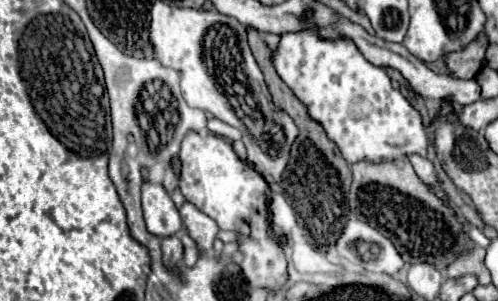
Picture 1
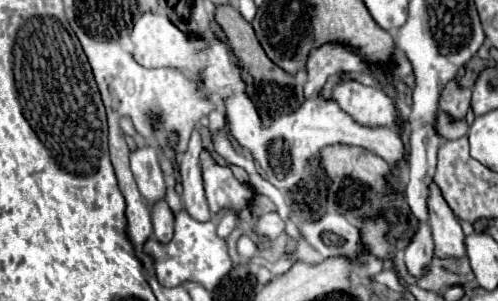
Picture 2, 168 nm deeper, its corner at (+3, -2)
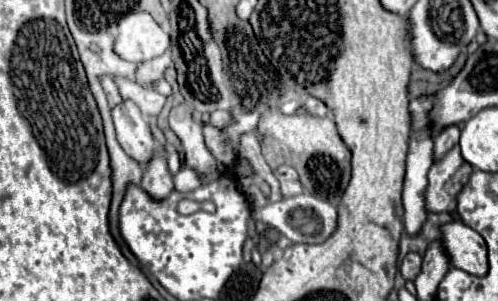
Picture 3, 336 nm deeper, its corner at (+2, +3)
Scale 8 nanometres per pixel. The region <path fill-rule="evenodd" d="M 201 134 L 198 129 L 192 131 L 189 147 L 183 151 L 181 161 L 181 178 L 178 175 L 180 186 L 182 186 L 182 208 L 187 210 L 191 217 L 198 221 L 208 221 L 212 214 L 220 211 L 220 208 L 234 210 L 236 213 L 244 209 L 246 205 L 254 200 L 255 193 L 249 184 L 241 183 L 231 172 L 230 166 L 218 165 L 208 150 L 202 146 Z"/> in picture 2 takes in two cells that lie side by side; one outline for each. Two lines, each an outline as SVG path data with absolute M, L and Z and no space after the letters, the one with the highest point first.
M198 129L192 131L189 147L181 153L183 161L181 161L181 178L178 175L178 180L182 186L180 193L182 208L187 210L191 217L203 222L211 219L212 214L205 196L202 163L200 163L200 154L204 150L201 137Z
M202 150L200 163L211 214L220 211L220 208L232 209L237 213L254 200L255 193L250 185L237 180L230 166L218 165L208 150Z

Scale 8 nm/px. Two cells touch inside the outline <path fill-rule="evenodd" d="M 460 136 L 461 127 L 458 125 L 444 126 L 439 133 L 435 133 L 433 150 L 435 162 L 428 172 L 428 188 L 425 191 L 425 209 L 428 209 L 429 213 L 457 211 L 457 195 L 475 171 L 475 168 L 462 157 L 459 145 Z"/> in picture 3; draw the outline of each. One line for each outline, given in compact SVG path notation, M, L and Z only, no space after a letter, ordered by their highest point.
M458 125L444 126L439 133L435 133L434 161L439 161L439 158L443 158L453 146L459 144L460 136L461 127Z
M460 145L453 146L430 167L425 209L429 213L457 211L457 195L466 186L473 171L475 168L464 161Z

